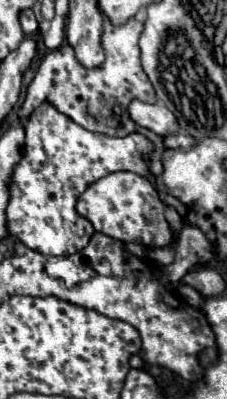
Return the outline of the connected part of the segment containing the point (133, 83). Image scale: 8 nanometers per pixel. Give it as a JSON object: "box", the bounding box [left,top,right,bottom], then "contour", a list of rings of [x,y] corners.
{"box":[19,19,165,175],"contour":[[[129,19],[121,27],[105,23],[105,33],[103,33],[105,63],[103,63],[103,67],[97,67],[97,69],[81,67],[69,45],[61,45],[61,47],[49,51],[47,57],[43,59],[43,63],[39,65],[39,71],[37,71],[33,83],[27,89],[27,97],[21,107],[19,119],[25,121],[41,103],[49,101],[51,97],[57,97],[57,109],[89,131],[105,133],[109,137],[125,137],[130,133],[145,135],[155,145],[155,151],[149,153],[145,159],[149,161],[151,173],[159,175],[163,171],[161,155],[165,151],[161,137],[151,133],[149,129],[141,129],[127,115],[127,105],[131,99],[139,99],[145,103],[157,103],[155,91],[153,91],[145,71],[141,69],[141,52],[137,45],[141,31],[143,31],[143,23],[139,23],[135,19]]]}

